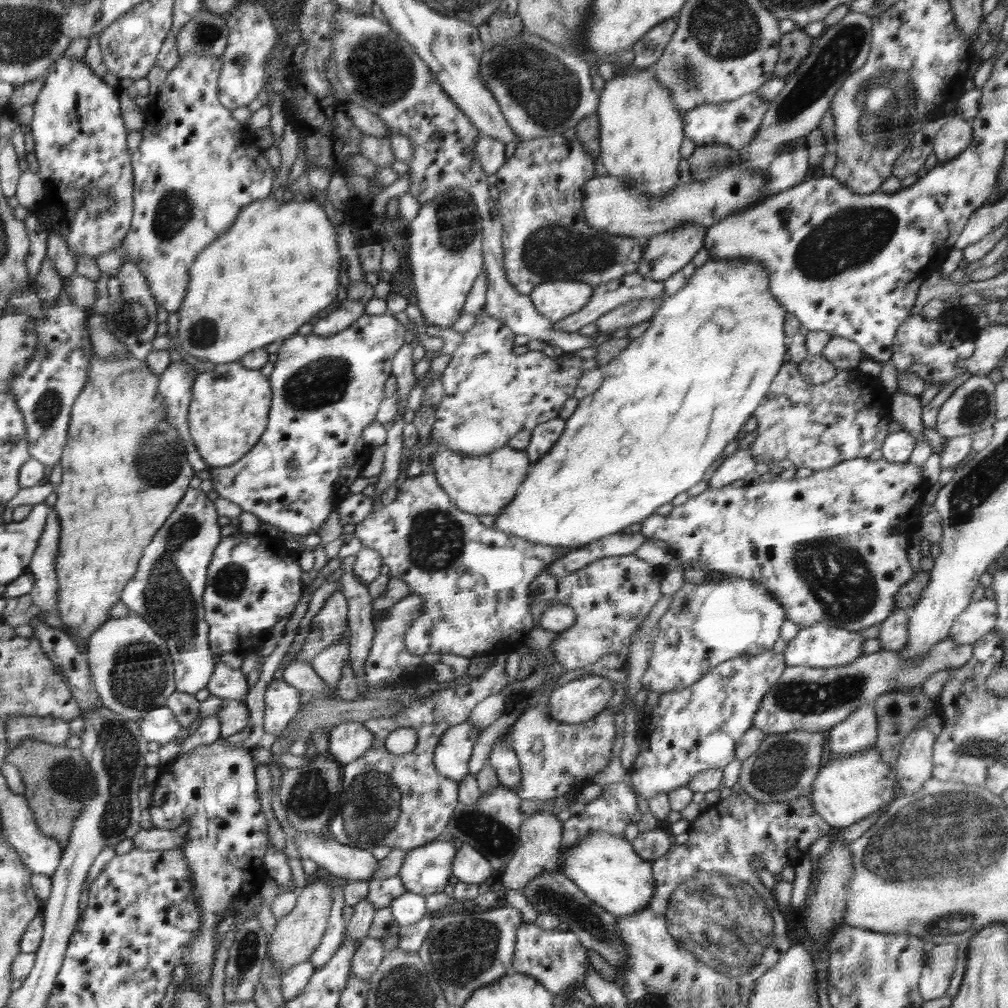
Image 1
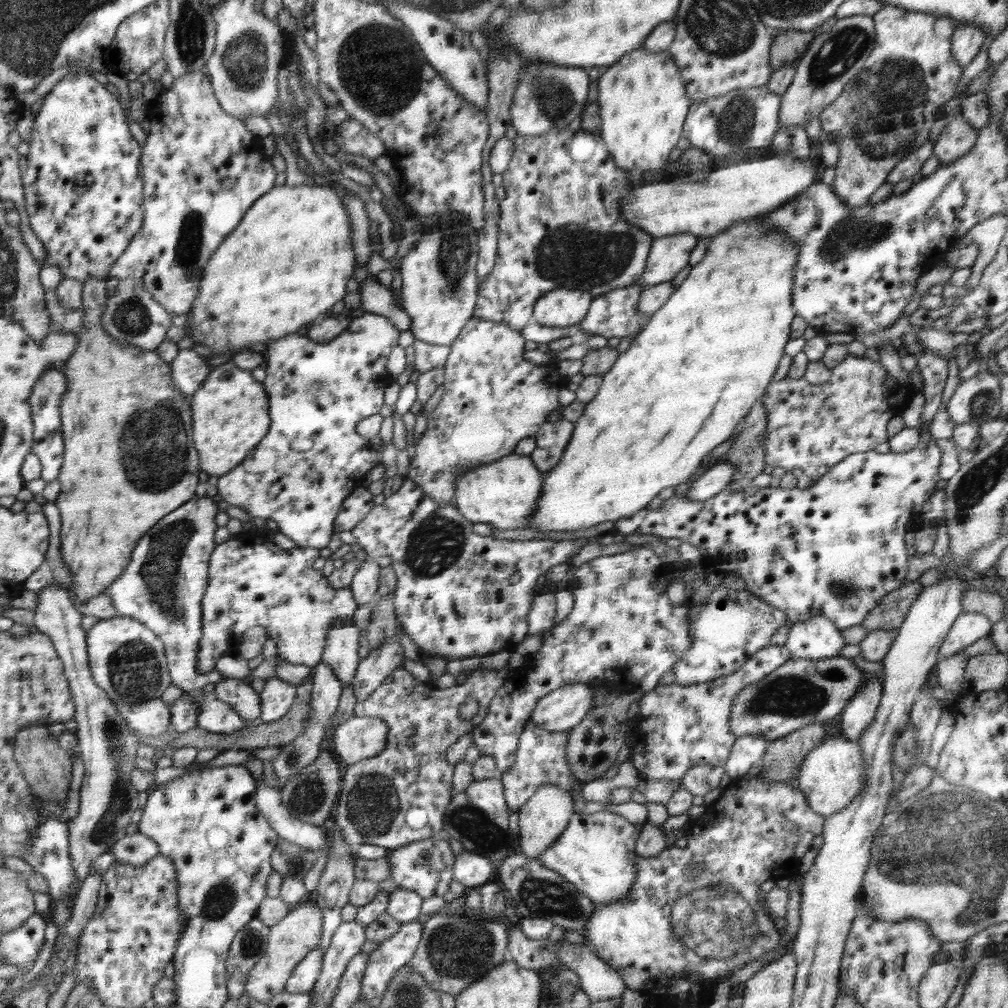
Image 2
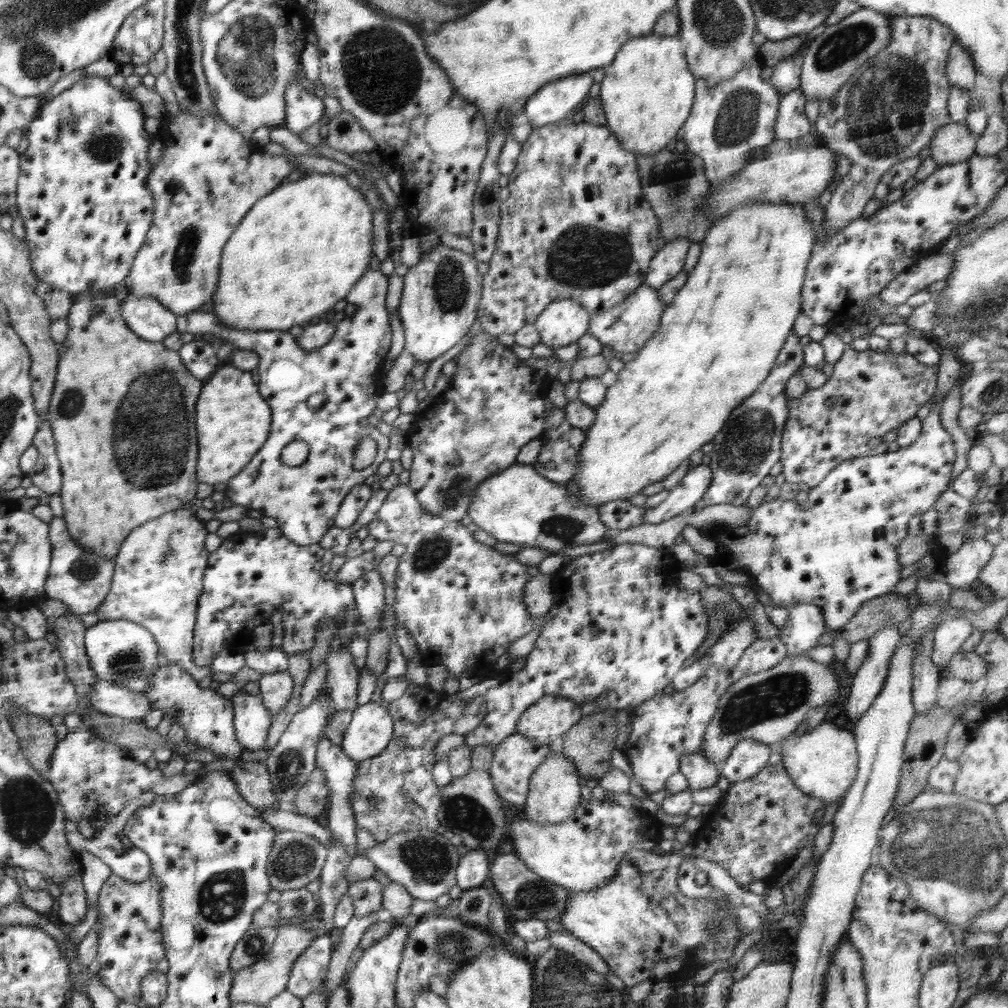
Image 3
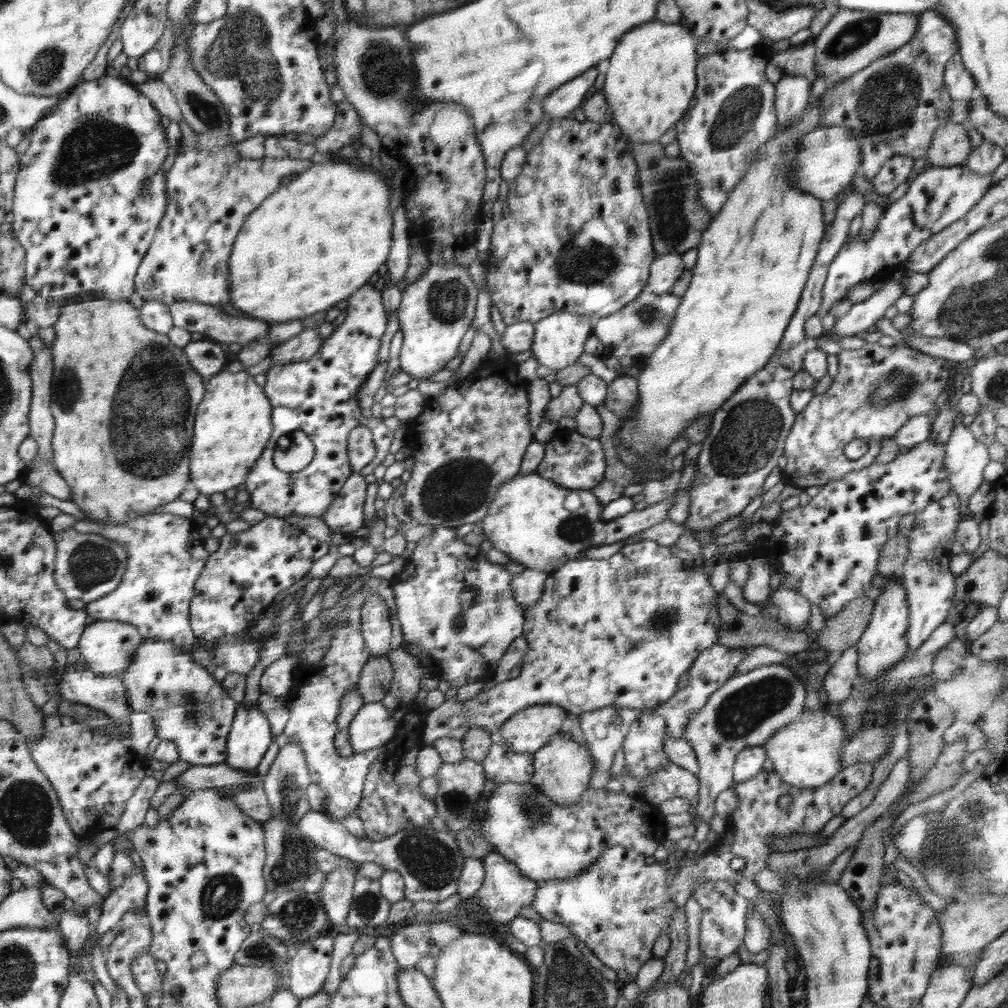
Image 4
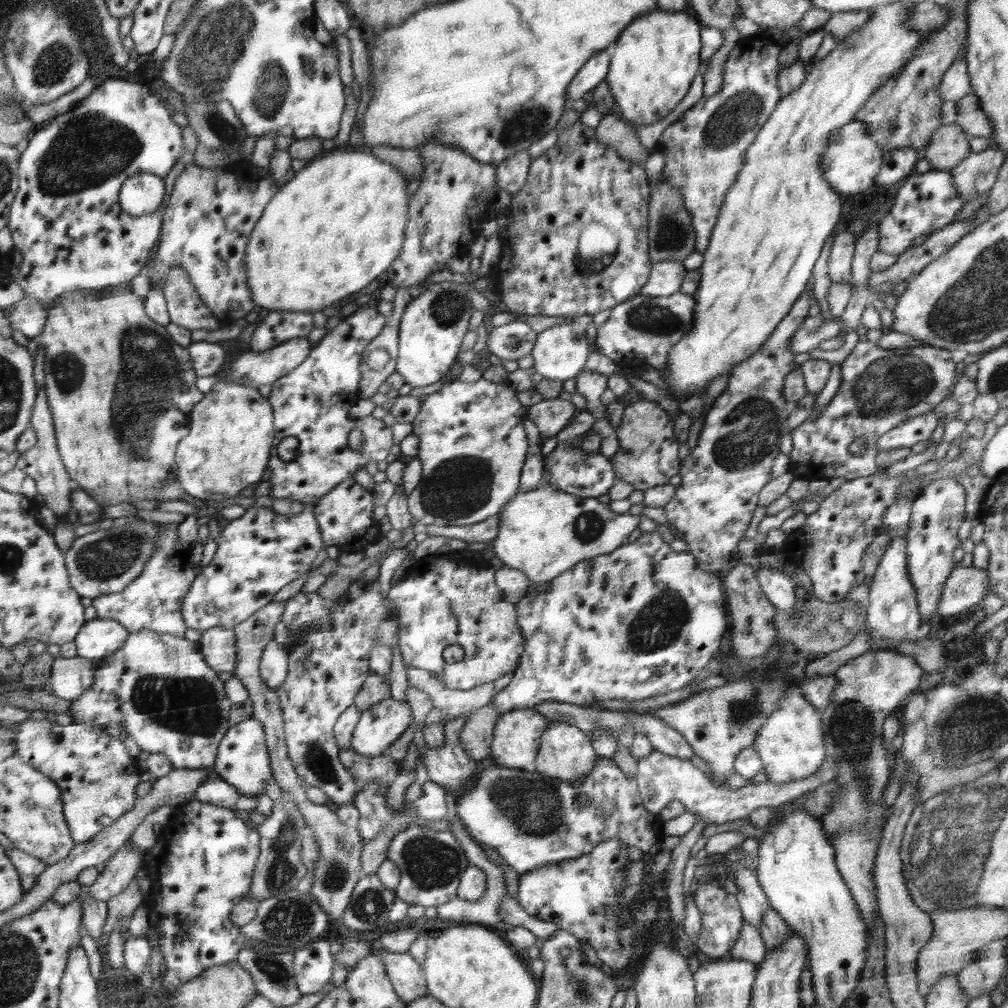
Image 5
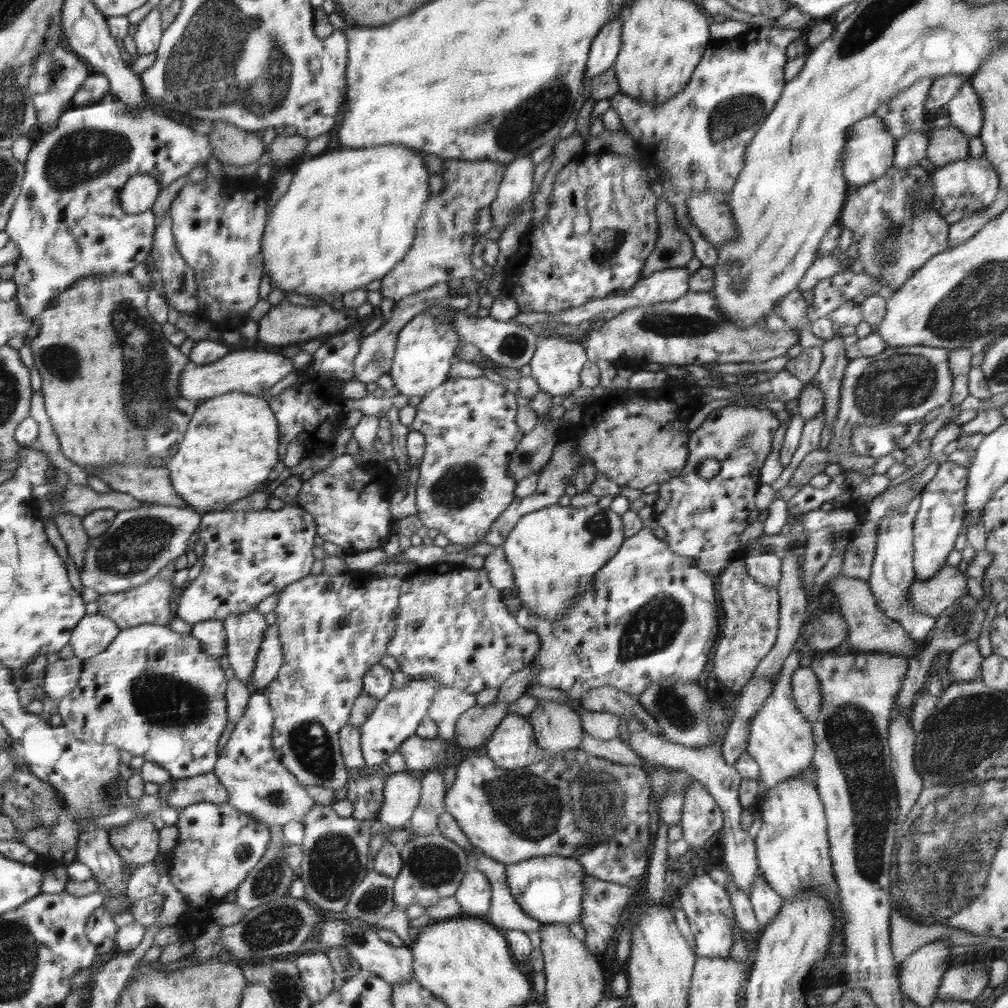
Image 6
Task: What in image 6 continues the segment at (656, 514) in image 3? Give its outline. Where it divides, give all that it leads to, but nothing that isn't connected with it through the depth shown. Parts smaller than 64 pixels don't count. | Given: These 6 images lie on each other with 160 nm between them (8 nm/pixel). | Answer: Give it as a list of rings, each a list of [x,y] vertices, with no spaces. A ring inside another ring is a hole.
[[[598,503],[578,509],[572,505],[550,505],[521,516],[501,544],[506,560],[513,568],[514,597],[531,611],[536,611],[540,618],[563,620],[579,594],[594,584],[596,574],[618,552],[624,539],[621,515],[612,512],[610,507],[601,508]]]

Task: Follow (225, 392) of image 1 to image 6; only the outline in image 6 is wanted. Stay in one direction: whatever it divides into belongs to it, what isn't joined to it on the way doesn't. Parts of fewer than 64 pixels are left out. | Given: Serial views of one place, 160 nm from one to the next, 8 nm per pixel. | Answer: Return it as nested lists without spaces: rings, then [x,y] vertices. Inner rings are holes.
[[[232,392],[224,393],[219,397],[214,397],[210,400],[204,400],[203,402],[198,403],[196,410],[192,413],[192,419],[189,422],[183,438],[184,441],[180,444],[180,448],[178,448],[176,454],[172,456],[172,459],[168,461],[167,469],[169,470],[172,486],[178,493],[178,496],[187,504],[186,507],[190,507],[203,515],[211,513],[213,510],[222,511],[228,504],[236,502],[236,500],[240,500],[240,498],[244,498],[244,496],[248,496],[248,494],[252,494],[252,492],[254,492],[254,490],[256,490],[256,488],[270,476],[272,468],[278,464],[278,454],[276,454],[276,450],[278,450],[278,426],[276,426],[274,412],[270,410],[269,401],[263,396]]]

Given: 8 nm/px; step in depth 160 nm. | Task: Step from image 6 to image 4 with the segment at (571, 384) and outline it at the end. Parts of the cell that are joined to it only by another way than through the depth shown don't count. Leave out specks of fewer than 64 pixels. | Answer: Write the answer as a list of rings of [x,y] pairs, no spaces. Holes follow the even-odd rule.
[[[566,312],[550,314],[542,321],[535,322],[534,326],[535,333],[530,350],[536,356],[540,366],[546,366],[557,371],[576,364],[578,356],[584,352],[584,342],[588,340],[588,336],[592,332],[592,326],[590,326],[590,320],[587,317]]]

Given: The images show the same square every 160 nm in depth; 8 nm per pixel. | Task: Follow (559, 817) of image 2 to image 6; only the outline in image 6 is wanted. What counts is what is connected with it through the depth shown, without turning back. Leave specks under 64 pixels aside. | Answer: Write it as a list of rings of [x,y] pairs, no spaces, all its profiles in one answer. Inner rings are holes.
[[[539,700],[536,711],[528,718],[538,740],[539,759],[565,756],[577,750],[583,740],[582,720],[572,706]]]

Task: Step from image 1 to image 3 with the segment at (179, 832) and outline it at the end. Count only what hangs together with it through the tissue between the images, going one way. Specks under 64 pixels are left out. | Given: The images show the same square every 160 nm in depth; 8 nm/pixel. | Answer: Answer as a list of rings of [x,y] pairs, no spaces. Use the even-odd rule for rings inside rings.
[[[145,792],[136,798],[132,798],[132,800],[128,800],[128,802],[124,804],[124,808],[122,808],[116,816],[109,817],[106,826],[91,839],[84,837],[80,831],[77,830],[76,822],[66,819],[64,823],[66,839],[69,839],[69,843],[76,853],[80,850],[86,850],[86,852],[94,854],[94,856],[103,860],[111,868],[111,871],[114,874],[120,875],[120,878],[133,883],[145,881],[146,877],[151,875],[151,862],[149,856],[144,850],[138,848],[136,845],[132,845],[130,848],[124,847],[117,834],[123,831],[123,828],[132,813],[139,807],[150,806],[150,804],[153,803],[155,796],[156,795],[153,792]]]

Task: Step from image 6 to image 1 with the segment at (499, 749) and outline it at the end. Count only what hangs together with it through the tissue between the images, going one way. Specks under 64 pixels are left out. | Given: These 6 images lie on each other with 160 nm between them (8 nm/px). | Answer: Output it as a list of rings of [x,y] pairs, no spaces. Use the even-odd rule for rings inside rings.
[[[595,675],[581,677],[553,690],[548,710],[560,725],[579,725],[598,717],[613,696],[612,680]]]

